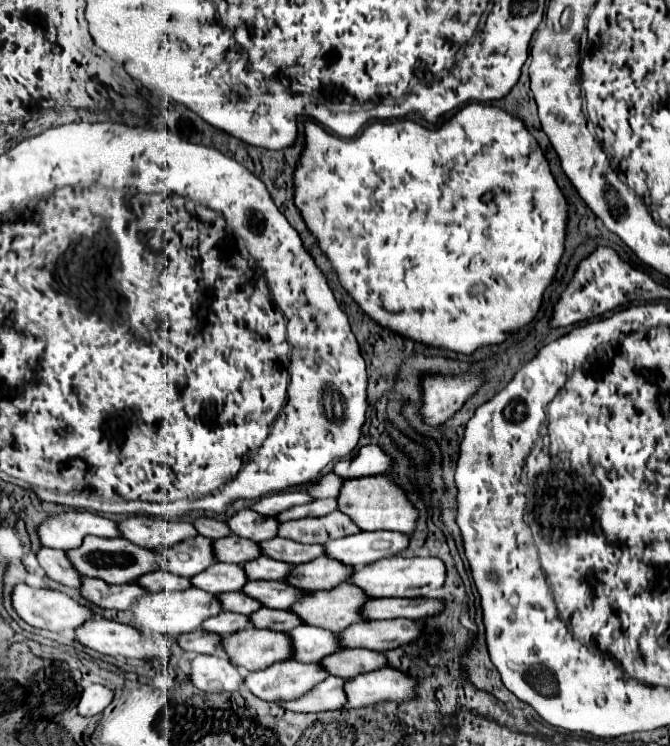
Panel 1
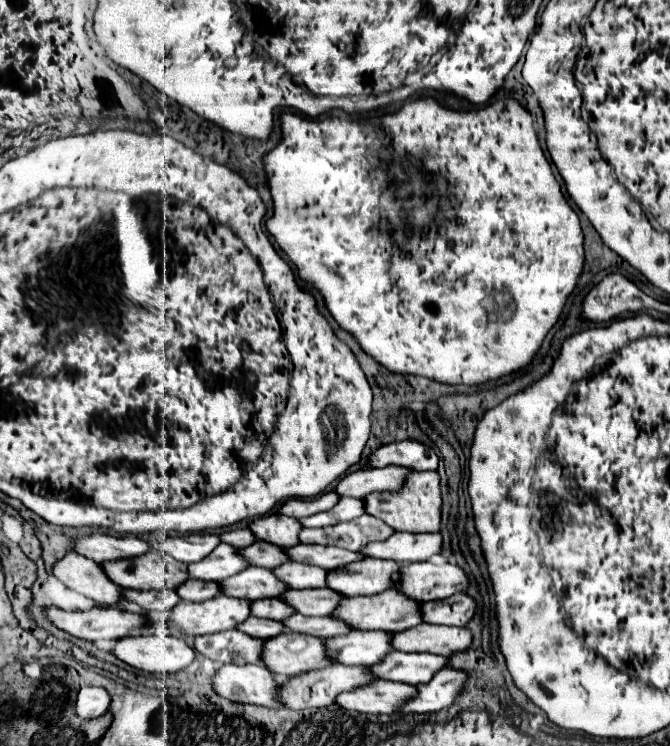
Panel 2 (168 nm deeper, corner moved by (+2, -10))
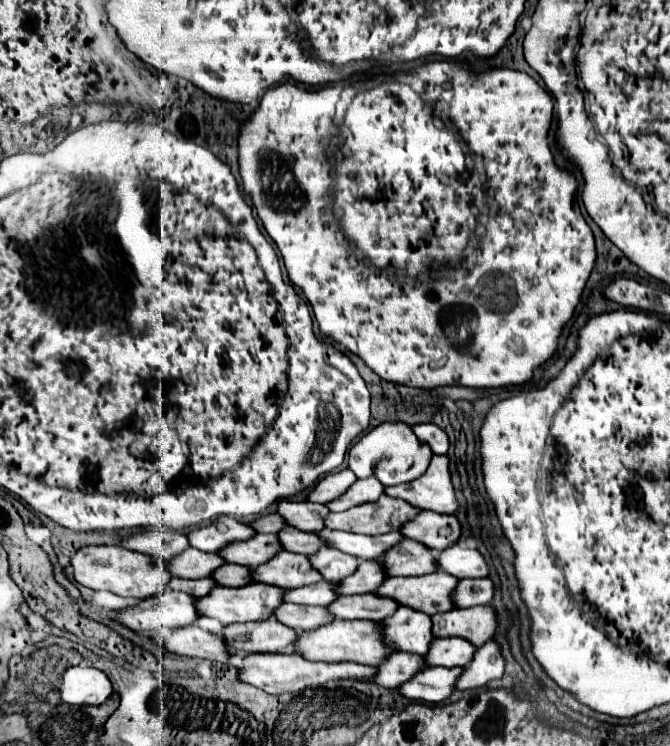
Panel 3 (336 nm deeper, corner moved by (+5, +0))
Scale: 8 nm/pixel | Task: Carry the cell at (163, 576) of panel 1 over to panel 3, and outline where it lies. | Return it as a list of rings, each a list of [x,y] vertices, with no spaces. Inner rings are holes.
[[[225,564],[225,566],[221,566],[221,570],[215,570],[211,576],[217,578],[217,582],[223,586],[245,586],[245,584],[253,582],[251,574],[253,574],[253,570],[249,566]]]

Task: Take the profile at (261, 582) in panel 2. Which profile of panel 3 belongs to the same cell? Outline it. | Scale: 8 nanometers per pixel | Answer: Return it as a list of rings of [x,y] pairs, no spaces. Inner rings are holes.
[[[281,550],[273,562],[265,566],[253,568],[257,570],[257,582],[273,584],[273,586],[289,586],[291,588],[301,588],[307,584],[317,584],[323,580],[321,572],[313,568],[309,562],[309,556],[305,554],[295,554]]]

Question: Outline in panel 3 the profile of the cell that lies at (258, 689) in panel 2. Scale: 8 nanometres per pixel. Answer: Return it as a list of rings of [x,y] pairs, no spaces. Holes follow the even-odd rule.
[[[249,654],[245,658],[243,668],[239,670],[239,678],[249,682],[267,694],[285,694],[285,692],[301,692],[309,686],[321,686],[329,680],[369,680],[377,674],[375,666],[365,666],[357,662],[311,662],[301,654]]]

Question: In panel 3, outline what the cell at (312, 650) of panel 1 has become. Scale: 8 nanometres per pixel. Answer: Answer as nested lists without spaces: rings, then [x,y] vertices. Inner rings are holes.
[[[401,606],[397,614],[381,620],[385,626],[389,626],[389,638],[397,642],[399,652],[415,652],[415,654],[427,654],[431,642],[437,638],[433,634],[433,622],[431,616],[419,610],[413,610],[409,606]]]

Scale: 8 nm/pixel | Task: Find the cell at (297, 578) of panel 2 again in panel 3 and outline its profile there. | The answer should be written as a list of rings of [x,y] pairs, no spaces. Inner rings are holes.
[[[321,548],[311,558],[313,558],[313,566],[317,566],[317,570],[321,570],[323,578],[329,578],[333,582],[339,582],[339,580],[351,576],[359,566],[357,558],[353,558],[351,554],[345,554],[341,550],[335,550],[335,548]]]

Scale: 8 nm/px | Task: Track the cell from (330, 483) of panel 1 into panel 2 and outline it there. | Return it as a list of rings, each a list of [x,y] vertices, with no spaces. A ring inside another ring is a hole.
[[[404,468],[356,470],[338,482],[334,492],[338,496],[364,498],[368,492],[376,492],[376,490],[396,490],[404,482],[406,474],[410,474],[410,470]]]

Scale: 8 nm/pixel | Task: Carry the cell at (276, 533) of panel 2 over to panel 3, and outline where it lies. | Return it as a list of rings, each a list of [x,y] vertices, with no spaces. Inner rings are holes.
[[[279,502],[279,514],[299,530],[323,530],[329,508],[317,502]]]

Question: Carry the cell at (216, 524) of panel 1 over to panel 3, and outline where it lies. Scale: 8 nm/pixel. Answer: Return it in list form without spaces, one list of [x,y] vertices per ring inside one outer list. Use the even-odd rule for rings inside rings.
[[[271,512],[271,514],[265,514],[265,516],[259,516],[255,522],[251,522],[253,526],[257,526],[257,532],[261,532],[261,534],[269,534],[269,532],[279,532],[281,528],[285,528],[287,526],[287,522],[285,522],[285,518],[281,518],[279,514],[275,514],[275,512]]]

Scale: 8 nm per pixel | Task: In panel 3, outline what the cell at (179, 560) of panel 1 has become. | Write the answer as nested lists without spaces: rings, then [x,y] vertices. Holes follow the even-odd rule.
[[[255,534],[245,542],[233,542],[225,550],[221,550],[221,554],[225,554],[225,558],[229,558],[229,562],[233,564],[257,568],[269,562],[281,548],[283,546],[277,534]]]

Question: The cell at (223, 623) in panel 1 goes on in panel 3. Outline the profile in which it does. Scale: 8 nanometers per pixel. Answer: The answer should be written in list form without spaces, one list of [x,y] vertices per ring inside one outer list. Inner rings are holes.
[[[285,604],[281,610],[277,610],[277,620],[293,626],[293,630],[315,630],[319,626],[325,626],[335,620],[335,616],[329,612],[327,606],[303,606],[303,604]]]

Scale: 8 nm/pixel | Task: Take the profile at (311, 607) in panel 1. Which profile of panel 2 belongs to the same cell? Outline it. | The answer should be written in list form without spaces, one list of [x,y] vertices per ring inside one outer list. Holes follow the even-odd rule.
[[[386,590],[372,596],[342,598],[330,616],[340,618],[352,630],[382,630],[382,632],[402,632],[422,622],[418,614],[418,602],[404,600],[404,596],[400,596],[400,592],[396,590]]]

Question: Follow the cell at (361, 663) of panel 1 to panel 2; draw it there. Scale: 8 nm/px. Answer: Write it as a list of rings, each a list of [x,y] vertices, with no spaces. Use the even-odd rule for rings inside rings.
[[[388,652],[382,662],[370,666],[372,676],[380,680],[406,682],[406,684],[424,684],[438,670],[446,666],[446,656],[434,654],[404,654],[404,652]]]

